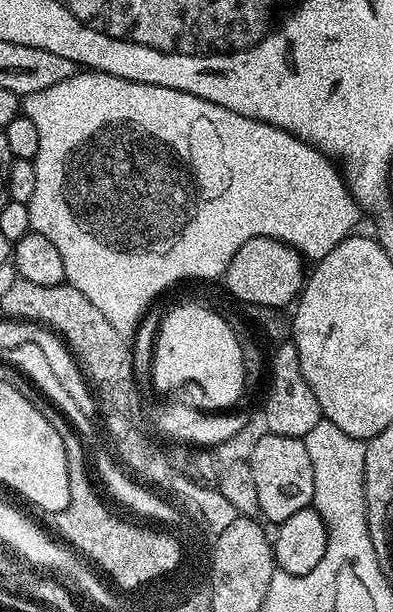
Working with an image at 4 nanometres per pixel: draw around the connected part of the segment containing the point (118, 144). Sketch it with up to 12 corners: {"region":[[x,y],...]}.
{"region":[[173,87],[21,101],[34,232],[117,335],[249,239],[320,261],[336,162]]}

